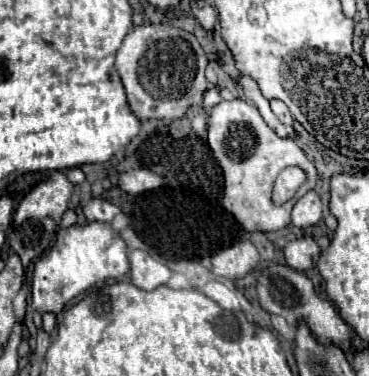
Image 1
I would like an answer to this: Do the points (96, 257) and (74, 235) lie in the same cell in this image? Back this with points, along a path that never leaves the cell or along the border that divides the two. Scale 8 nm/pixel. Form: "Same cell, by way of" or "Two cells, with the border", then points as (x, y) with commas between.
Same cell, by way of (89, 243)

